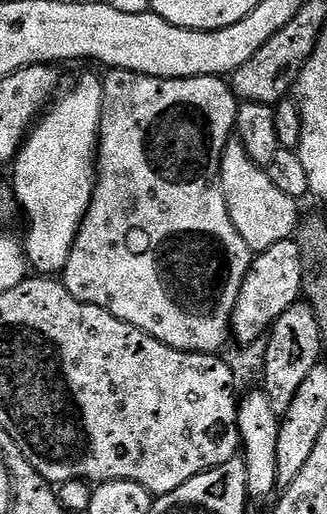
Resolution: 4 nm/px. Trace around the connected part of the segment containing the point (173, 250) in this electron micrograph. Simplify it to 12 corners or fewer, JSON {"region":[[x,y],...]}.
{"region":[[103,77],[63,284],[222,352],[254,254],[220,77]]}

